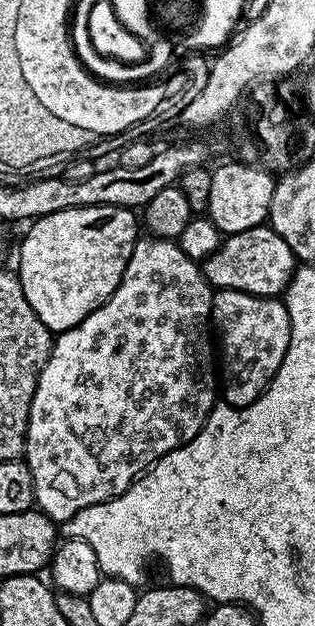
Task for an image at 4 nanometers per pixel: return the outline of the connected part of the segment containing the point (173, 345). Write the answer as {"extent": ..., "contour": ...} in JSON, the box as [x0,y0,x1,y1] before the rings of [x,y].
{"extent":[25,238,217,522],"contour":[[[158,238],[140,239],[135,245],[133,254],[123,271],[117,290],[97,310],[93,310],[81,323],[67,332],[60,332],[54,337],[47,365],[41,370],[37,390],[33,394],[31,413],[27,423],[27,447],[25,462],[33,474],[35,502],[38,511],[47,515],[50,520],[66,522],[73,514],[80,512],[90,504],[100,504],[120,496],[129,490],[136,480],[140,479],[161,459],[182,444],[188,444],[201,430],[201,426],[211,415],[217,404],[217,356],[211,353],[213,328],[211,325],[211,297],[213,289],[203,277],[196,261],[187,256],[186,251],[176,241]]]}

